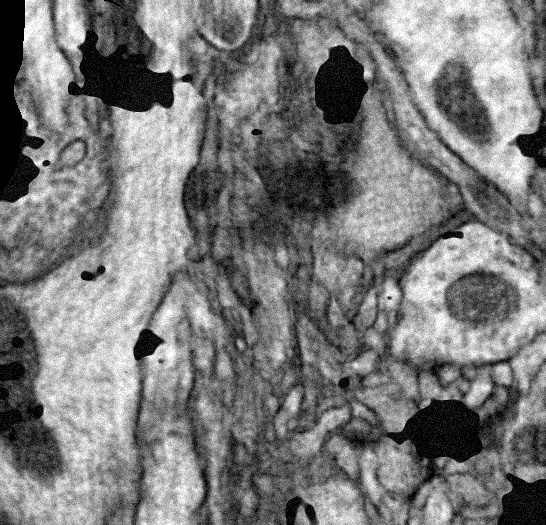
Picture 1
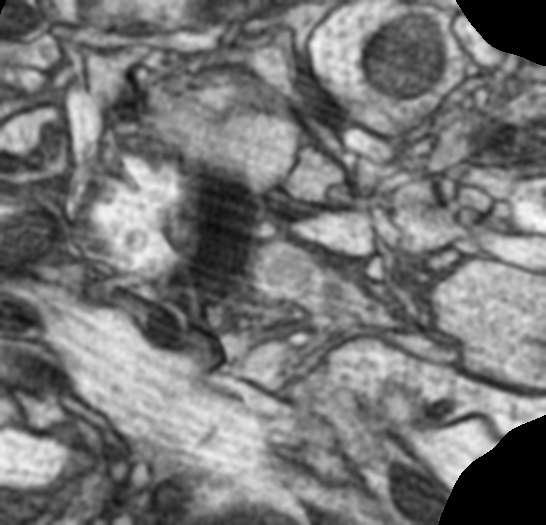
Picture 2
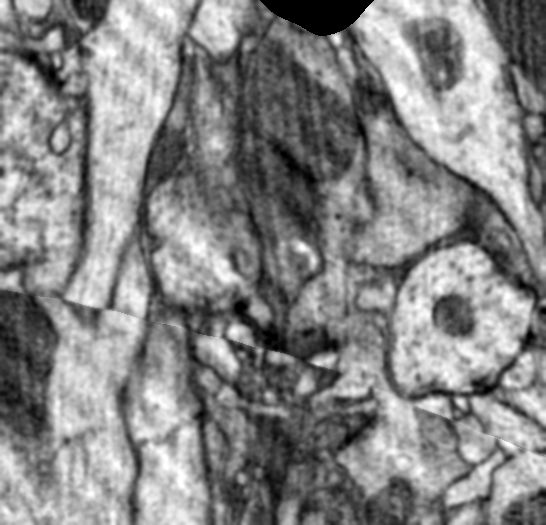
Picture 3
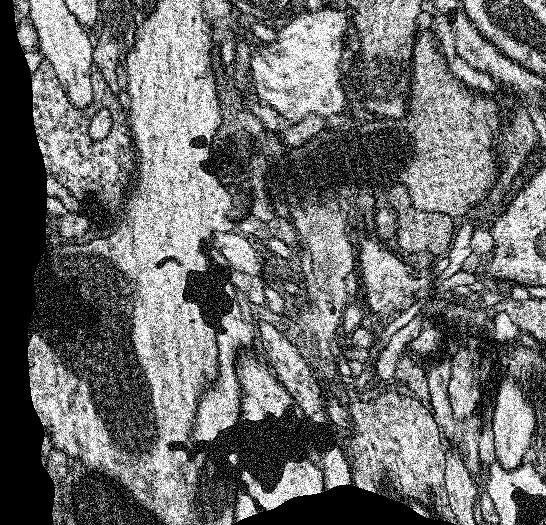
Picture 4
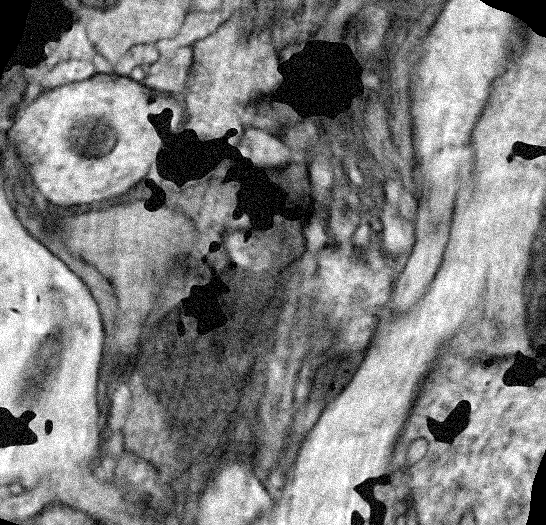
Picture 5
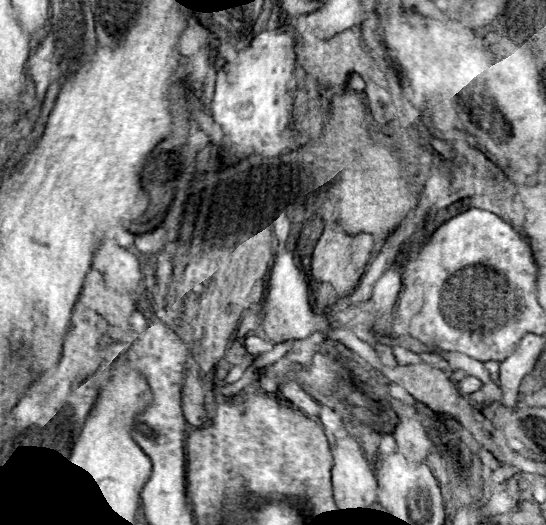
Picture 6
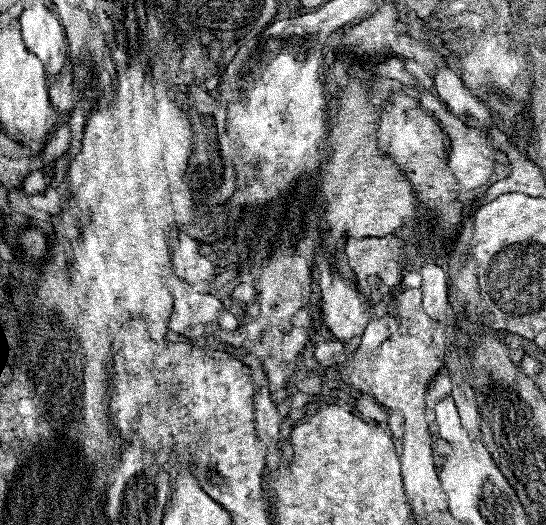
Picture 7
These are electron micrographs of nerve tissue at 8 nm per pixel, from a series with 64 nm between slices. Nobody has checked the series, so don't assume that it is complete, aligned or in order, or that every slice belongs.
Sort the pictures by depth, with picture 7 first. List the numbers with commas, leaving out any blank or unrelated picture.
7, 2, 6, 4, 1, 5, 3

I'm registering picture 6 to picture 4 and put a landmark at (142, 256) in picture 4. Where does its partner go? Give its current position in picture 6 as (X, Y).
(5, 260)

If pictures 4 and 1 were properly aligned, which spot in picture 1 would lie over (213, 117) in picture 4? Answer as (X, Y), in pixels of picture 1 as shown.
(191, 158)

